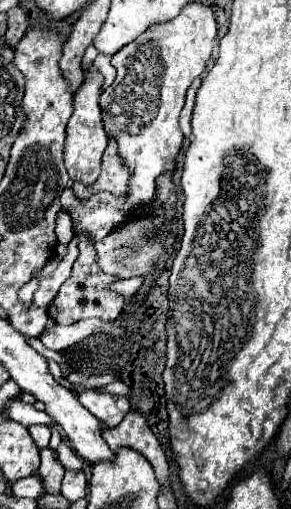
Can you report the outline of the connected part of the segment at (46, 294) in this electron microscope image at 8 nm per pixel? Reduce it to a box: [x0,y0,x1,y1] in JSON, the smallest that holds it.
[33,237,77,309]

